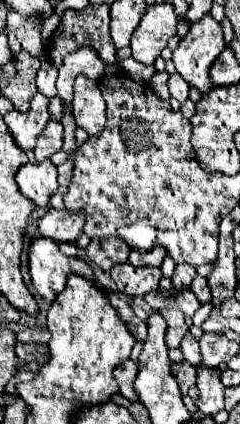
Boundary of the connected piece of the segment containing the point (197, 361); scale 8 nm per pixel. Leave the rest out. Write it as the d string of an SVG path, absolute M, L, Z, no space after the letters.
M186 334L186 338L182 340L182 346L180 346L182 354L184 354L184 360L194 366L194 368L206 368L206 364L202 362L202 356L200 356L200 346L198 346L198 340L194 340L192 334Z

